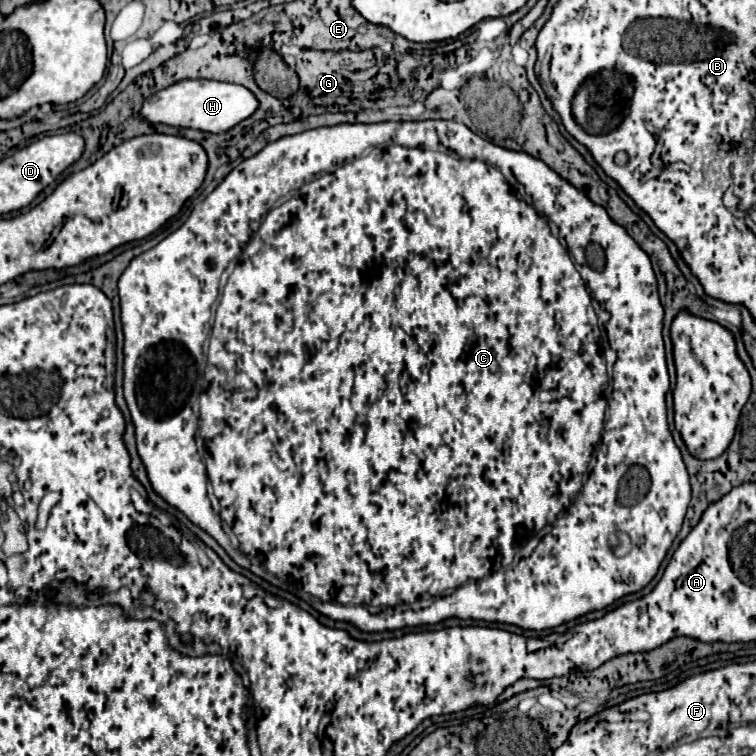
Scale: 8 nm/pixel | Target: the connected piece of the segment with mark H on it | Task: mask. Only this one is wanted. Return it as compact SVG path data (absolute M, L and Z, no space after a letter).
M182 80L148 98L142 106L142 116L144 120L154 124L162 122L178 128L194 128L210 134L220 134L244 122L256 110L258 110L256 96L240 84L218 80Z

